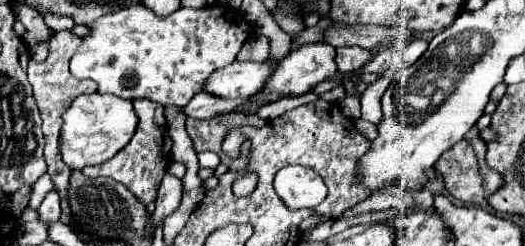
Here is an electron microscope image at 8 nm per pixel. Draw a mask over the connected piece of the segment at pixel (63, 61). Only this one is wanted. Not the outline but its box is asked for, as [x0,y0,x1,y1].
[27,32,95,224]

